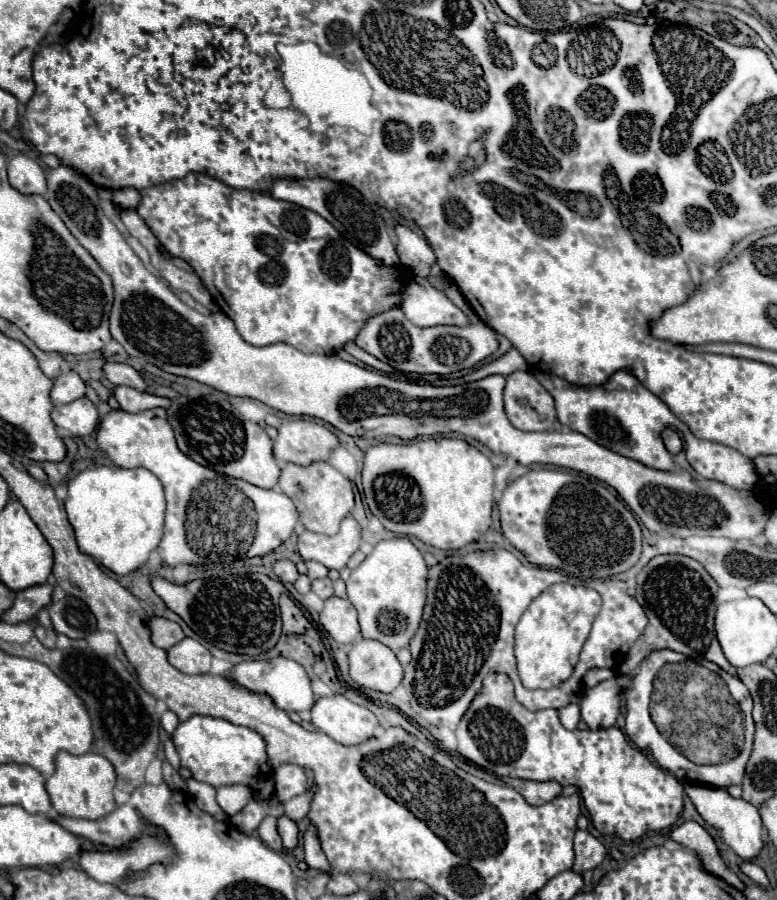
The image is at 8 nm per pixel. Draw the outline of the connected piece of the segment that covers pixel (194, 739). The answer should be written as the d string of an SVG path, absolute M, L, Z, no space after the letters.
M192 716L178 724L178 728L172 732L172 742L182 766L188 768L192 772L192 778L196 778L198 782L212 784L214 788L220 788L220 784L248 784L256 798L266 800L268 796L272 796L272 770L266 758L266 744L258 732L236 726L222 718Z

